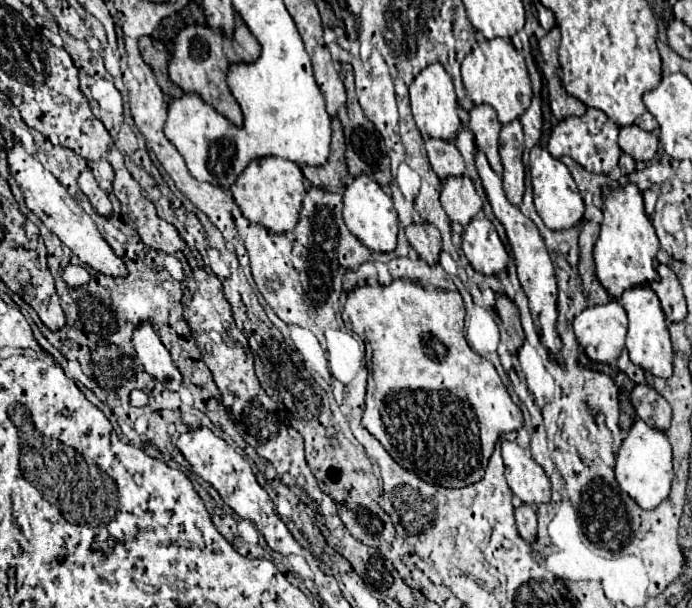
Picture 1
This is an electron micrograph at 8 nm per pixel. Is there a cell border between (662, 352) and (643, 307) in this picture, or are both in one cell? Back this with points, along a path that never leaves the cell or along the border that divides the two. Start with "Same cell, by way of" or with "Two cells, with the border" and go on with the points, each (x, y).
Same cell, by way of (661, 352)

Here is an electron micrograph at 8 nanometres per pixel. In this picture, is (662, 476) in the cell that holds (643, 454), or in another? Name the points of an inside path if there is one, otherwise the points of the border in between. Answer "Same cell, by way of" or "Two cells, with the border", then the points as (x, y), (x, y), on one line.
Same cell, by way of (651, 466)

